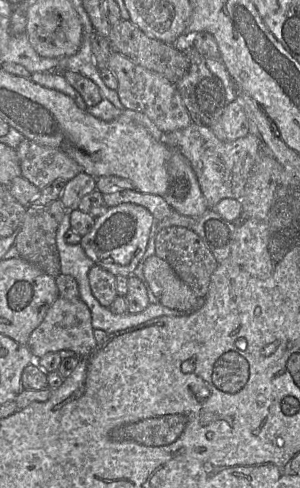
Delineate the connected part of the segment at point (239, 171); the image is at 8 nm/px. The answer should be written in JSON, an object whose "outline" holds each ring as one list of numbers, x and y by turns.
{"outline":[[195,123,164,133,161,142,188,159,209,209,213,209,224,198,241,199,253,166,261,154,261,144,251,133,233,141,222,141,211,128]]}

